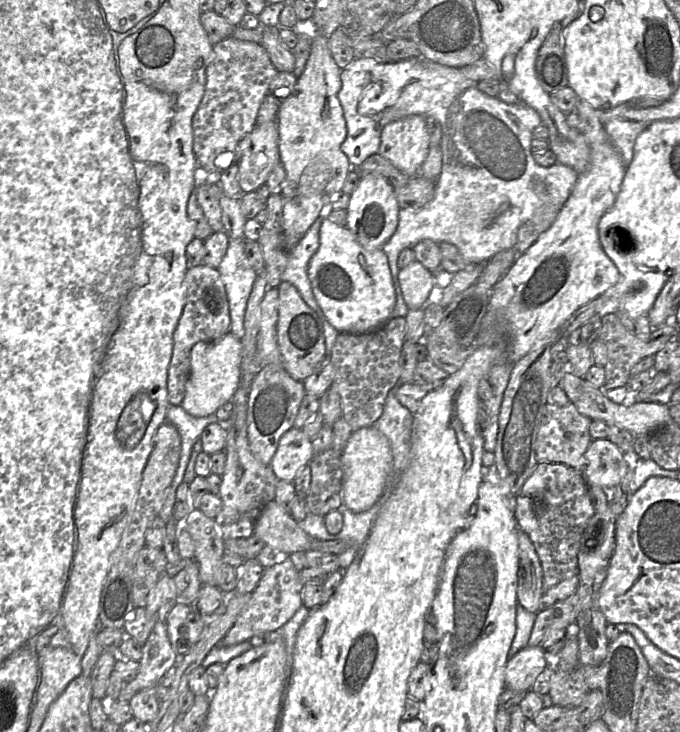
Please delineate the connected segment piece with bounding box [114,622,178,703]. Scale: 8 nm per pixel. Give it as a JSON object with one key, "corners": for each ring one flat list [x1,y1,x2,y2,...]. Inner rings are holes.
{"corners":[[165,622,155,624,141,650,142,657,136,678,123,686,118,700,114,703,128,702,136,693,157,685,178,662]]}

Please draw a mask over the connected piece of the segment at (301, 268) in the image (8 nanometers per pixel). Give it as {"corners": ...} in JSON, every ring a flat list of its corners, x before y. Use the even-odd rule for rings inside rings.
{"corners":[[317,218,300,241,290,250,287,266,281,276,281,282,293,285,302,299,313,310,321,310,317,304,308,279,309,262,320,244,322,218]]}

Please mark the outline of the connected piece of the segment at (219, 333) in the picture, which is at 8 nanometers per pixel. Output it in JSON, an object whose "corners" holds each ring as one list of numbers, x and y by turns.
{"corners":[[204,265,186,272,185,304,173,333,173,352,167,371,167,391,170,405,181,405,190,376,190,352,198,342,213,342,230,333,230,313,224,283,217,269]]}

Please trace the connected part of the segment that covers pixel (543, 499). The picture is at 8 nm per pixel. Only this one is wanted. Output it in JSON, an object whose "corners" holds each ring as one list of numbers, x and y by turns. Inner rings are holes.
{"corners":[[539,463,524,483,521,491,514,496,514,516,517,528,525,532,530,538,543,571,540,609,547,609,567,599,577,590,579,584,578,554,581,537,590,518,595,514,588,487,583,474,572,467,564,464]]}

